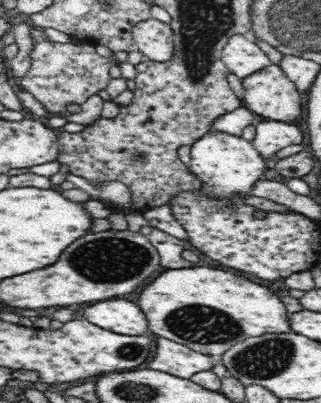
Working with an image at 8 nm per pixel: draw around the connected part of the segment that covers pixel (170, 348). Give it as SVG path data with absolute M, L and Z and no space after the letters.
M157 338L157 351L155 358L149 362L149 368L190 379L198 372L211 371L215 362L215 358L195 352L185 345Z

